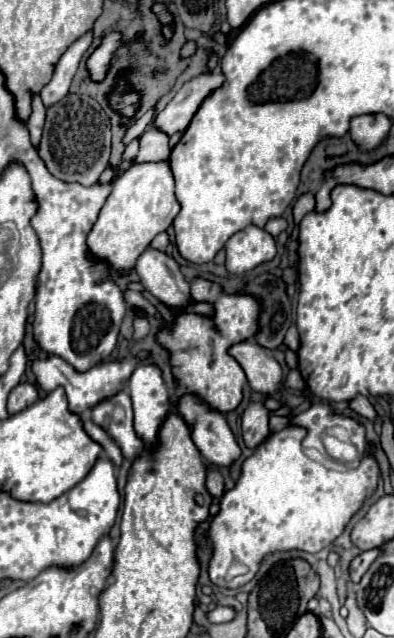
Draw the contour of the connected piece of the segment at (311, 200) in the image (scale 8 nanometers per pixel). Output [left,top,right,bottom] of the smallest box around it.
[293,193,315,239]

